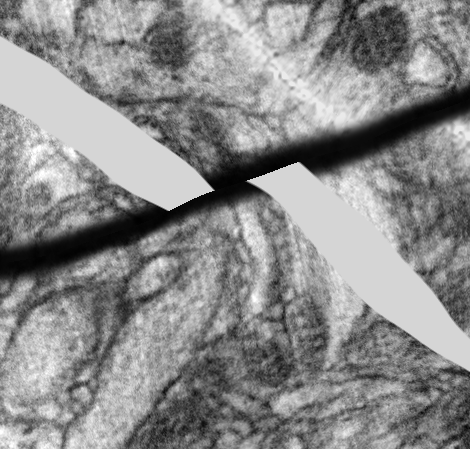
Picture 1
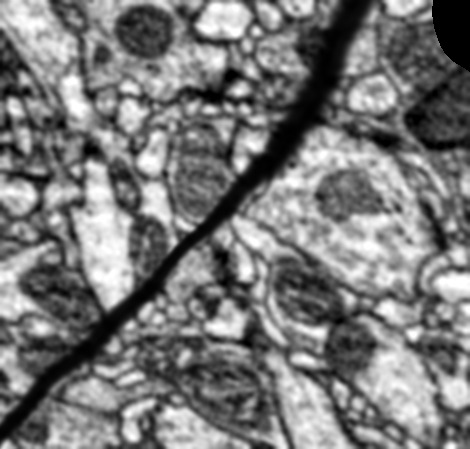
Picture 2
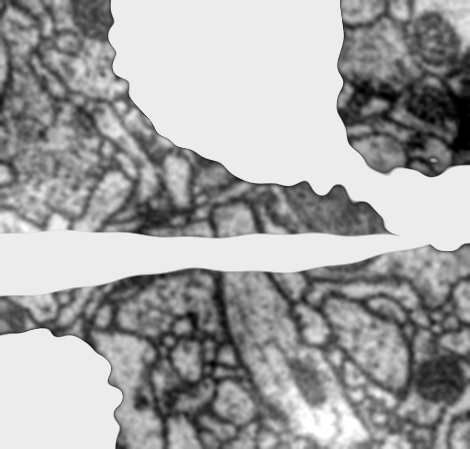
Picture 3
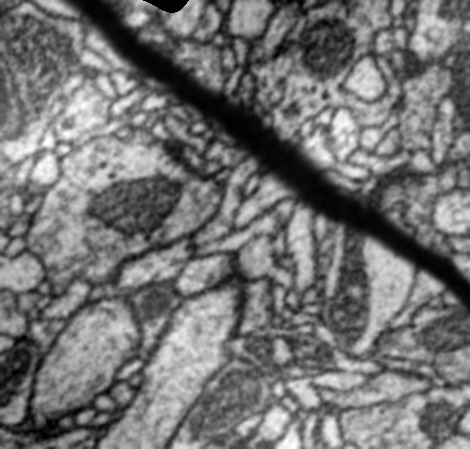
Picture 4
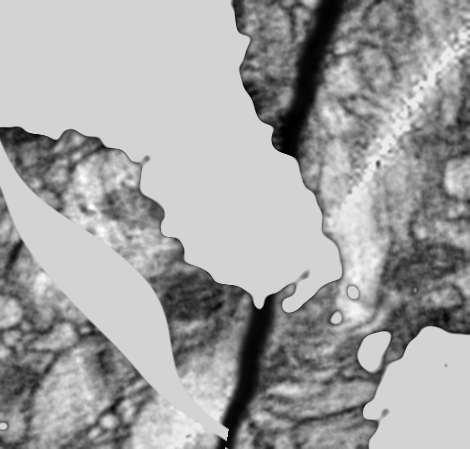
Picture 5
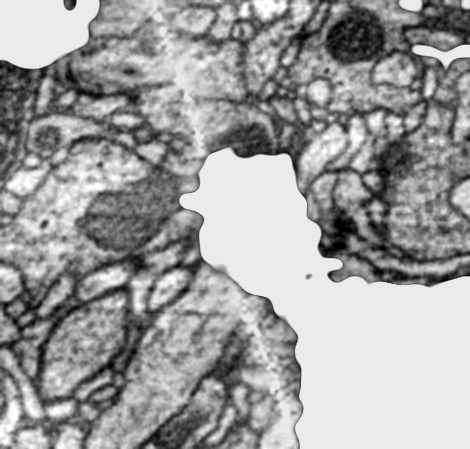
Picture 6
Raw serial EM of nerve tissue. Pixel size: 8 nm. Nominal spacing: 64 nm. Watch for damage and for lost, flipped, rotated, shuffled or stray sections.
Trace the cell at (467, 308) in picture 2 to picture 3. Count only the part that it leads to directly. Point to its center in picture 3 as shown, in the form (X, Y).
(461, 342)

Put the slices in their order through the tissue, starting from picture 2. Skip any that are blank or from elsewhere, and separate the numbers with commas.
2, 5, 4, 1, 6, 3

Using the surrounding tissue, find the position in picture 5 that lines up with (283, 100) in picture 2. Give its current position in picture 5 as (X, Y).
(267, 63)

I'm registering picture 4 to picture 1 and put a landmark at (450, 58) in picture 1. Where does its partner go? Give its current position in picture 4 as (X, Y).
(393, 75)

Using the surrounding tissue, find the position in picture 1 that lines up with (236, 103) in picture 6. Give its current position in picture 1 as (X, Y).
(247, 114)

